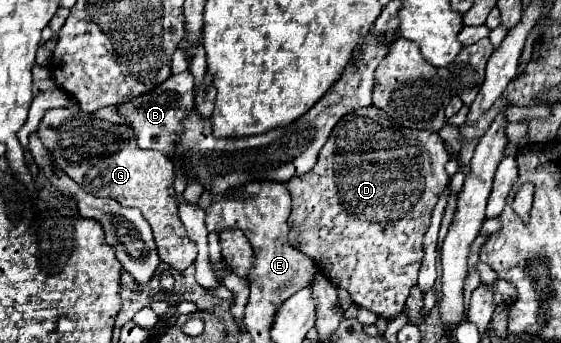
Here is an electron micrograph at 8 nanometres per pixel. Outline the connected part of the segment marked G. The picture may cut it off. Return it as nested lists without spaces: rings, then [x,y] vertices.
[[[67,107],[49,109],[37,127],[37,135],[49,149],[55,165],[63,167],[63,171],[67,171],[67,175],[71,175],[71,179],[83,187],[83,191],[91,191],[99,197],[111,197],[123,207],[141,209],[143,217],[153,229],[159,259],[173,269],[183,271],[195,261],[197,247],[191,239],[187,239],[185,227],[177,213],[179,207],[173,189],[175,167],[161,151],[139,149],[133,139],[119,131],[121,129],[113,129],[99,135],[97,119],[93,121],[93,115],[71,111]]]

